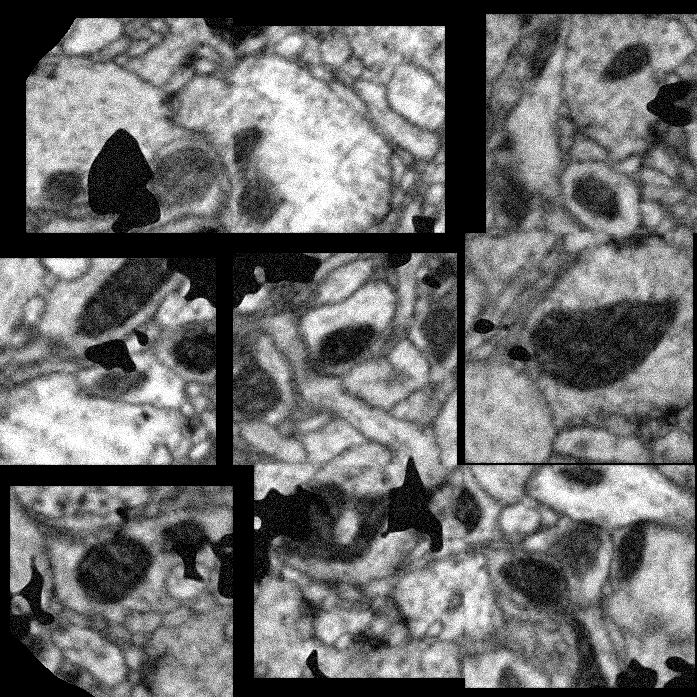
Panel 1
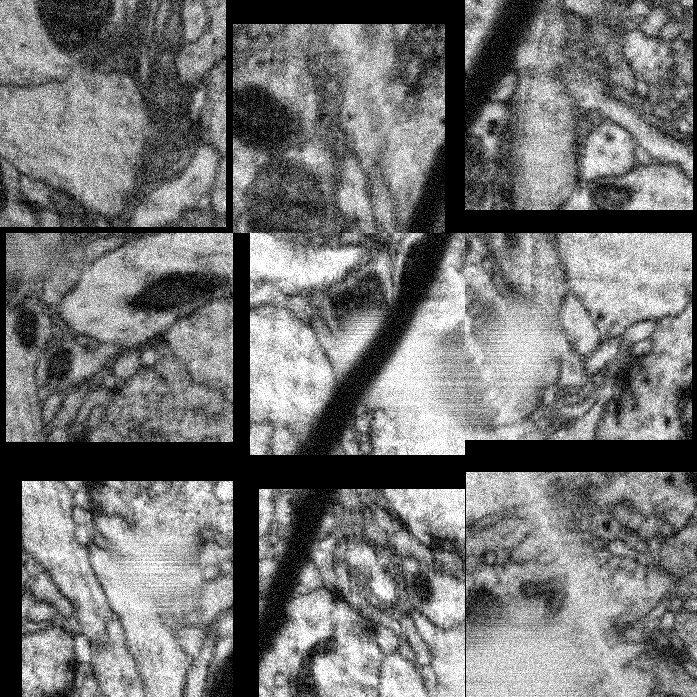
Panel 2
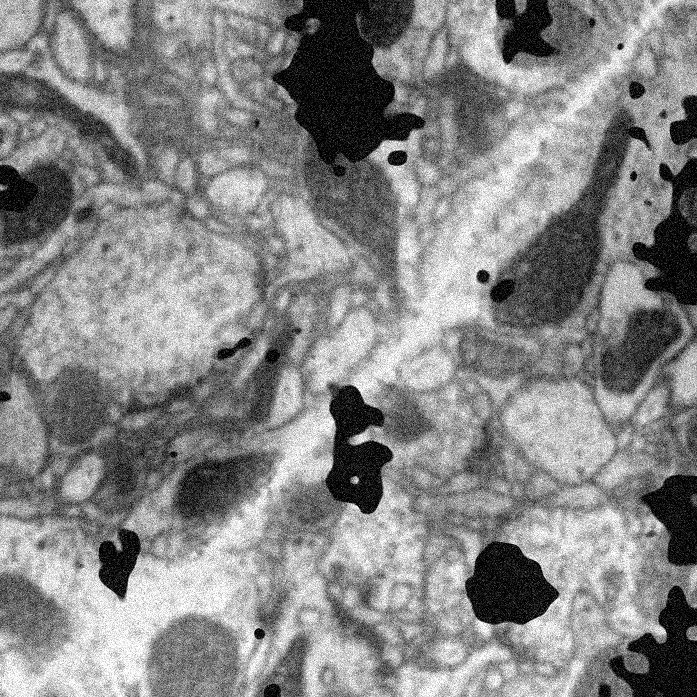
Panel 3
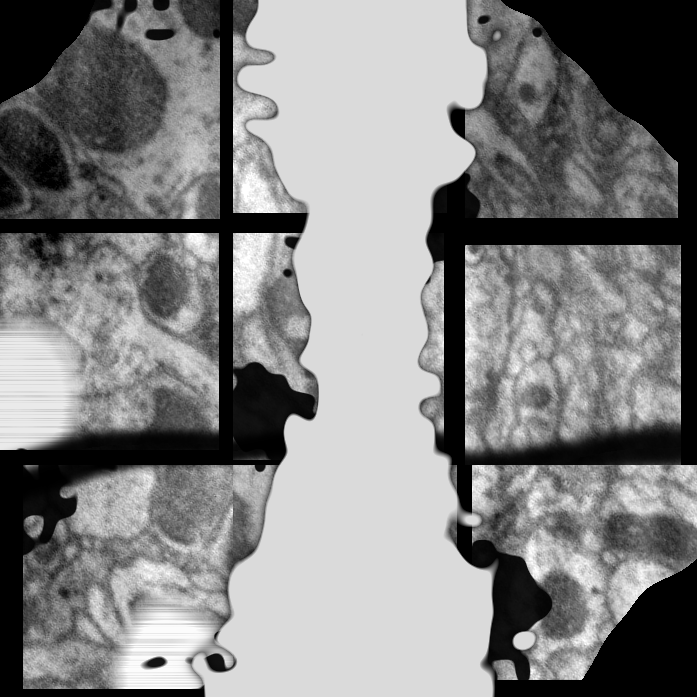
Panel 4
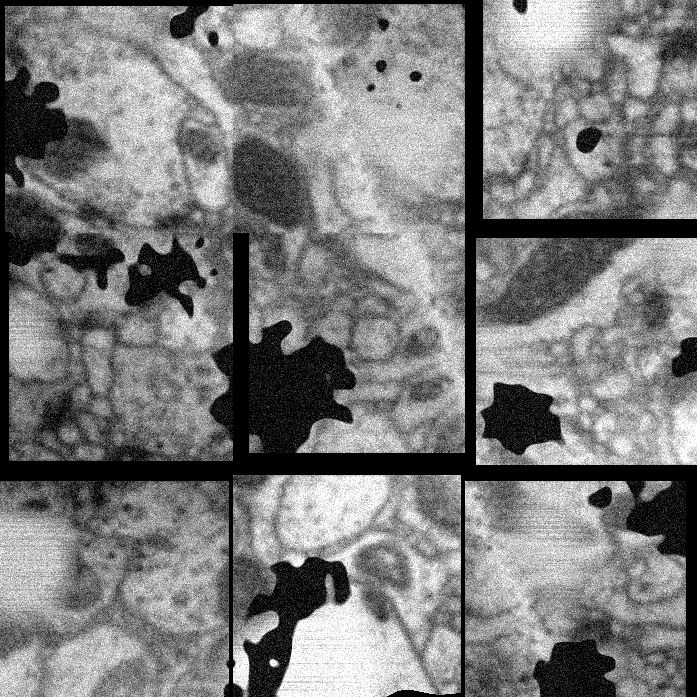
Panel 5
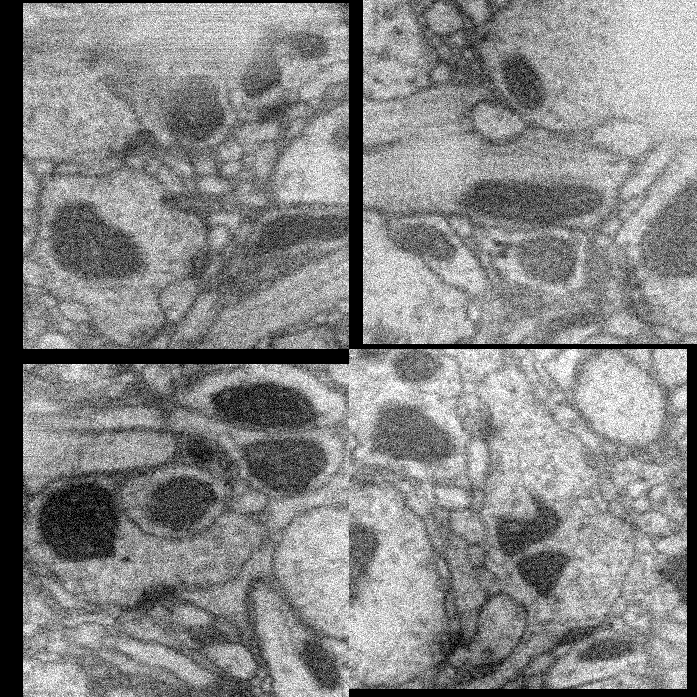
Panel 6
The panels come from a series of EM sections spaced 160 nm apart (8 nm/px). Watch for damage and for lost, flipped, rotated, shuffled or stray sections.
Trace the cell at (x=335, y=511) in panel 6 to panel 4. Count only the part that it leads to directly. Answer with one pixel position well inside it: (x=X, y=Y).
(x=105, y=486)

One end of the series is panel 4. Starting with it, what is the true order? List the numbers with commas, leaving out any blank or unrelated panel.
4, 3, 5, 1, 6, 2

